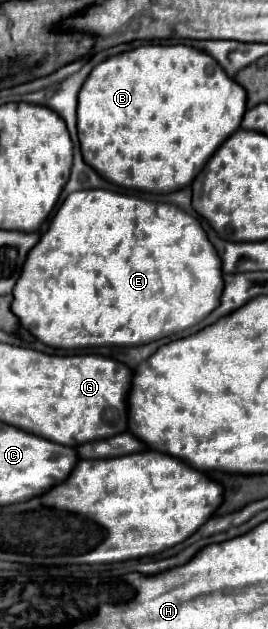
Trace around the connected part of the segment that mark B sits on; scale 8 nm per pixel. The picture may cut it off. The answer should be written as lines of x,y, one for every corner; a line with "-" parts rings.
141,45
126,51
126,53
114,55
92,69
92,73
88,75
88,79
82,85
82,91
78,95
78,139
80,139
84,161
90,167
94,167
98,171
98,175
102,175
104,179
110,179
112,183
122,187
156,191
156,193
170,193
170,191
178,191
182,187
188,187
194,181
194,177
202,171
206,161
212,157
212,153
240,127
244,111
246,111
244,87
240,87
234,79
230,79
222,71
218,61
212,59
210,55
186,45

